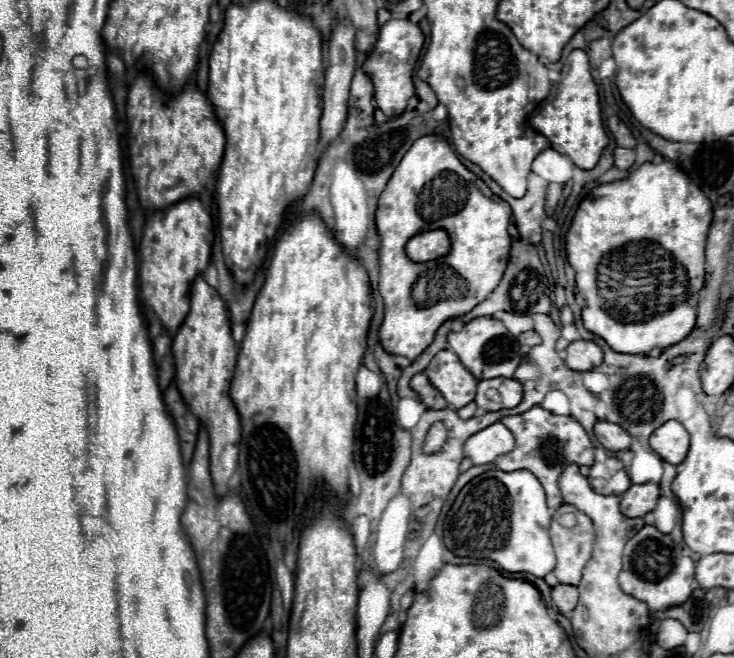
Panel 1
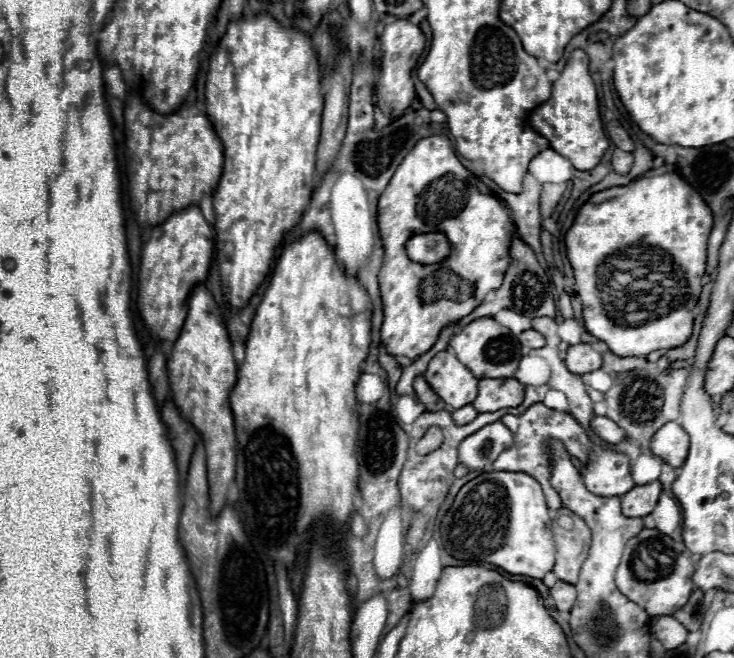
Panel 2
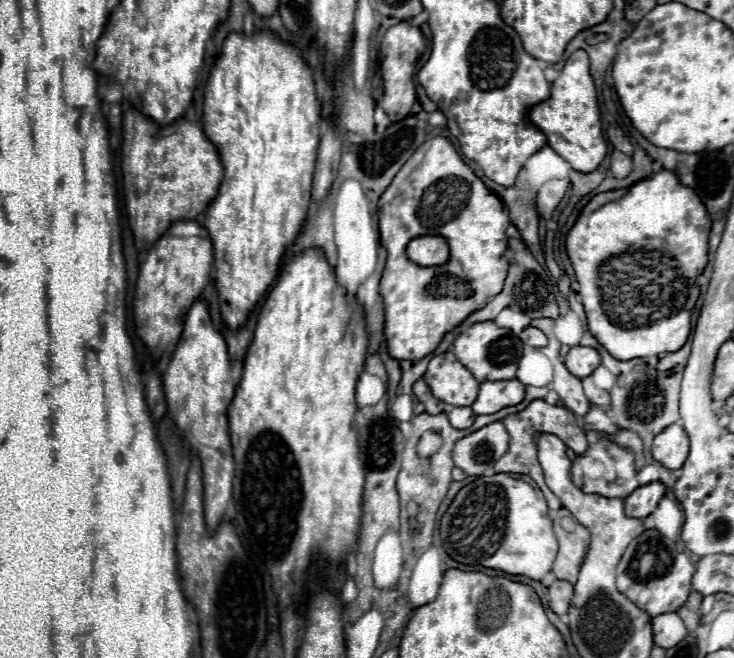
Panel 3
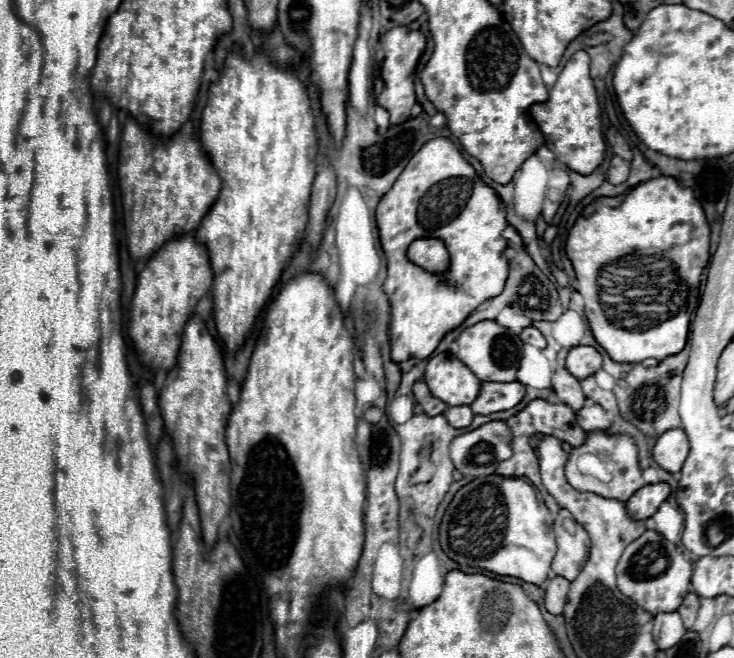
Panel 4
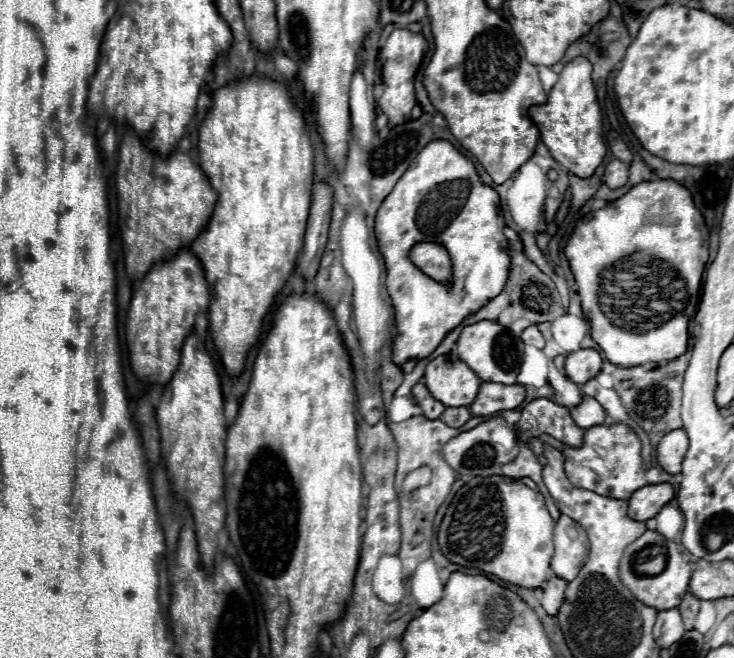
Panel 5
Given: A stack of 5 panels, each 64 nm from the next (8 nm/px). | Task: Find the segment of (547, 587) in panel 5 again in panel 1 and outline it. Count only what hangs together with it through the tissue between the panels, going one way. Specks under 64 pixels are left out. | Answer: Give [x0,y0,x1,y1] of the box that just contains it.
[552,584,578,614]

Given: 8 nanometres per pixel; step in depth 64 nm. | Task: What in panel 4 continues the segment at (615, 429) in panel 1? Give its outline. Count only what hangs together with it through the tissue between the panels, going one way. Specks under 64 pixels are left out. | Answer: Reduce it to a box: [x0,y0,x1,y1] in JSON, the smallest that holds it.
[576,398,610,432]

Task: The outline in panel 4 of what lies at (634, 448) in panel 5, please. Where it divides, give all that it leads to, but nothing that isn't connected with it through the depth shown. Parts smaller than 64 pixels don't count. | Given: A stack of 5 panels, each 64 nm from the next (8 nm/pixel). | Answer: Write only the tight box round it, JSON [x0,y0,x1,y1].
[566,430,646,502]

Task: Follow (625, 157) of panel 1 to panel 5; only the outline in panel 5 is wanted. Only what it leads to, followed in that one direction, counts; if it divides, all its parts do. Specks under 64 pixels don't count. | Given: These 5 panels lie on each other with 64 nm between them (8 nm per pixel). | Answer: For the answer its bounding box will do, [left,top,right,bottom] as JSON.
[604,160,628,190]

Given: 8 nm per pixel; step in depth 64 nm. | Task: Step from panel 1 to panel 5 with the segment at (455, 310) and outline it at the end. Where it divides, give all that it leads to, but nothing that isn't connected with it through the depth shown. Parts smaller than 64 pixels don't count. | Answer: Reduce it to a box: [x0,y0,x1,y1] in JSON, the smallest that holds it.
[376,140,510,364]

